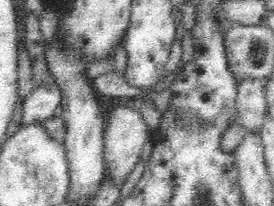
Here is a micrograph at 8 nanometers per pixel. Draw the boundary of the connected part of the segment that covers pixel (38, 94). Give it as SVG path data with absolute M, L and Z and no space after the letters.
M56 84L36 86L23 102L21 125L42 124L61 105L61 92Z

